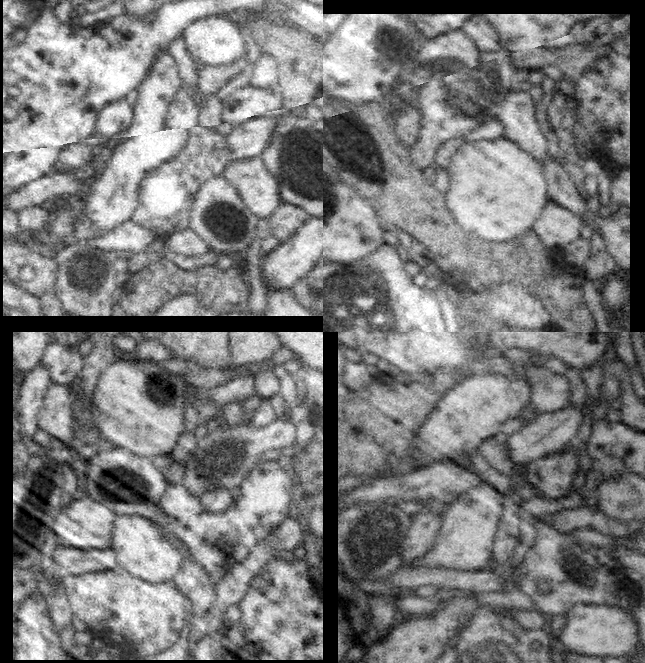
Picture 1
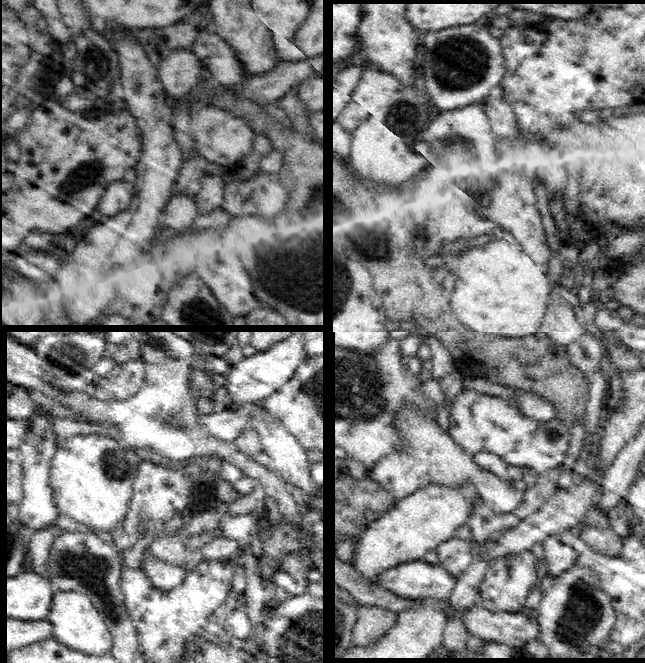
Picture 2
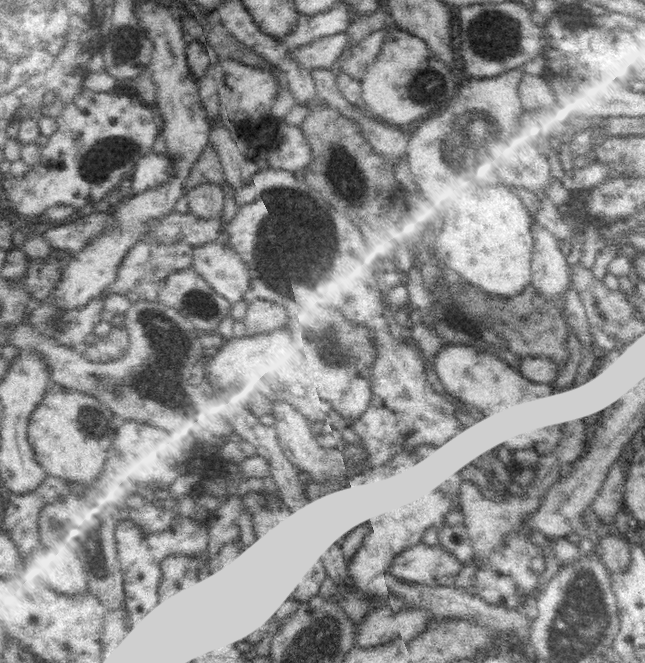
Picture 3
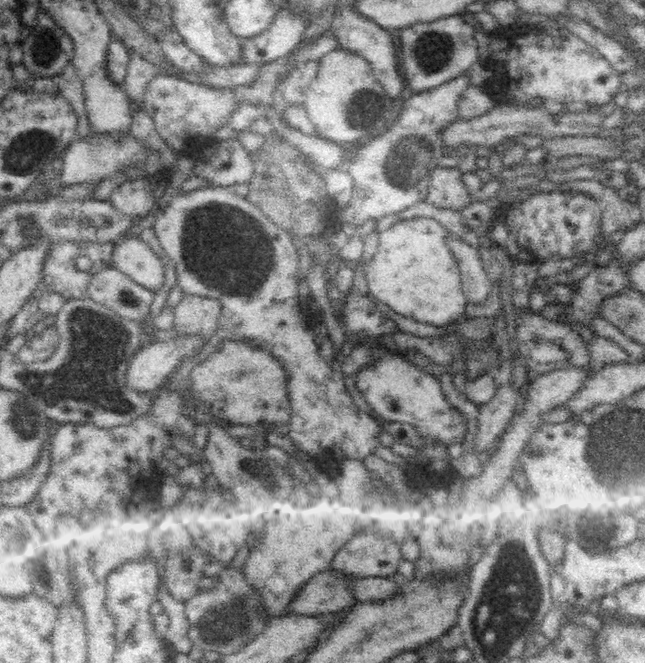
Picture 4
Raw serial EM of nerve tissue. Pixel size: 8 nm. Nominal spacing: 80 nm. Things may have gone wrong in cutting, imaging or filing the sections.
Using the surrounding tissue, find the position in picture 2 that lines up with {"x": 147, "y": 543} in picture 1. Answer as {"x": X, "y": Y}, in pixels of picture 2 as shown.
{"x": 91, "y": 622}

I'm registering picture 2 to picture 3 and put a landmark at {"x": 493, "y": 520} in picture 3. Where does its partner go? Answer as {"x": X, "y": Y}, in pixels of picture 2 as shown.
{"x": 494, "y": 531}

